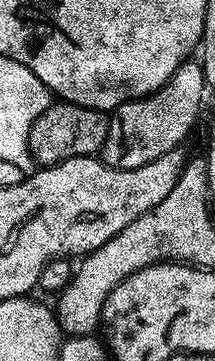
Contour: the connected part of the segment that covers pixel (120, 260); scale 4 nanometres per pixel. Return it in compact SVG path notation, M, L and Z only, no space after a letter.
M132 223L125 229L120 230L114 238L110 238L98 250L89 253L86 260L88 262L71 279L68 285L59 293L60 300L54 311L57 315L57 324L61 328L61 333L65 337L69 336L89 336L97 331L100 322L100 312L109 296L110 290L118 283L129 277L130 274L144 269L149 264L140 262L140 256L146 254L148 242L142 242L142 230L140 238L136 234L128 234L132 230Z

